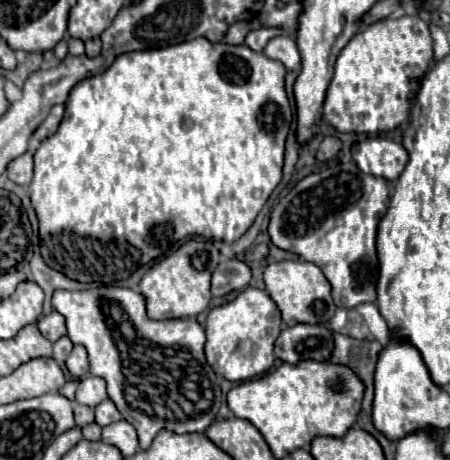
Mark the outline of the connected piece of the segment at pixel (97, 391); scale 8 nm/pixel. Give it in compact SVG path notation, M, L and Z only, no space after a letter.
M88 376L84 380L80 380L80 386L76 390L76 400L80 404L86 404L86 406L98 406L102 400L106 400L108 394L106 394L106 382L98 376Z

